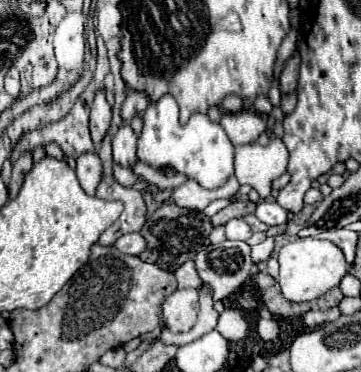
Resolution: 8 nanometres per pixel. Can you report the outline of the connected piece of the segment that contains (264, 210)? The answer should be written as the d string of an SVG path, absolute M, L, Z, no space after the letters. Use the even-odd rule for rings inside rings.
M260 201L256 207L256 217L266 225L282 225L288 221L288 213L276 201Z

